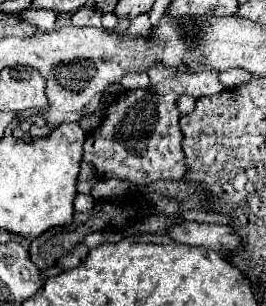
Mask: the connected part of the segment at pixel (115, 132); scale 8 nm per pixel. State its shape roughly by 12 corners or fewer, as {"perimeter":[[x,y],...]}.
{"perimeter":[[149,67],[83,161],[135,185],[183,179],[175,101],[221,93],[215,71]]}

